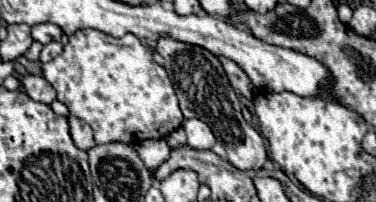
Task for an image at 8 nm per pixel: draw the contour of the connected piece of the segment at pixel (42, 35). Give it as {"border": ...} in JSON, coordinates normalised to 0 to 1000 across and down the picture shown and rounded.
{"border":[[[106,114],[85,134],[85,193],[122,223],[133,203],[160,203],[170,153],[160,153],[160,134],[149,134],[144,114]]]}

